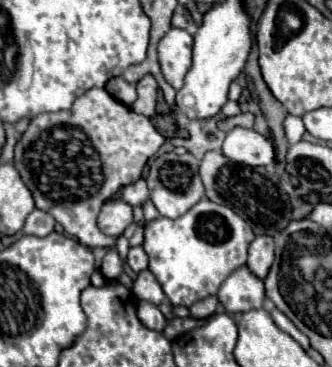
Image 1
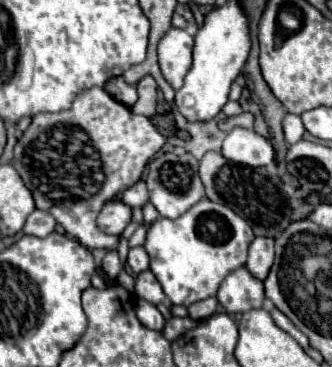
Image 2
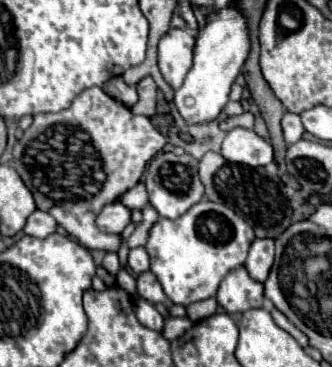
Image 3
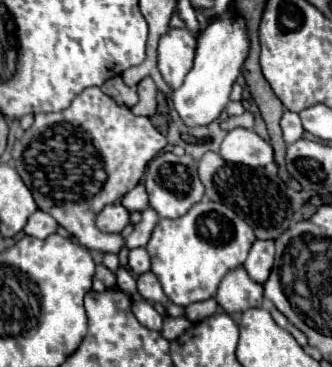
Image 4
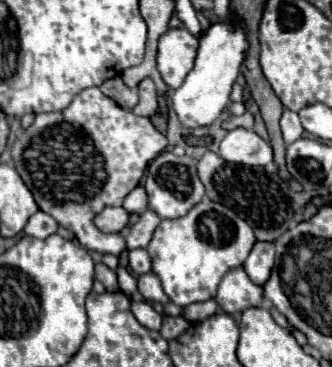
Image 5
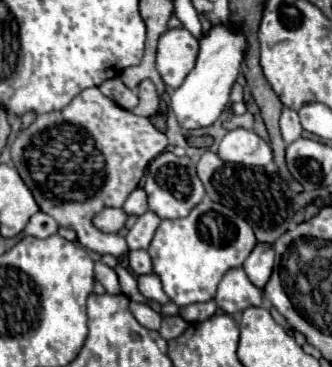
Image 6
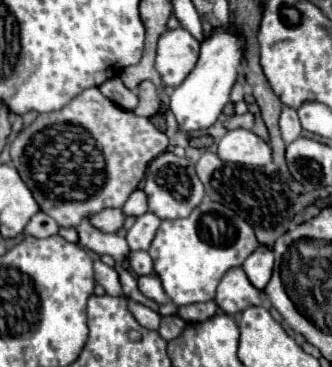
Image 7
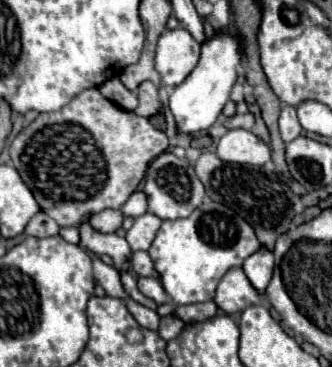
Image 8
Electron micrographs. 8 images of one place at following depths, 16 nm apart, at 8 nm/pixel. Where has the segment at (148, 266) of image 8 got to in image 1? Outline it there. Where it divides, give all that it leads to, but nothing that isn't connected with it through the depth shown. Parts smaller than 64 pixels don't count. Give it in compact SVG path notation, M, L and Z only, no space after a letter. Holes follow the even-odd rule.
M136 246L136 248L130 248L130 252L128 252L128 266L138 274L138 272L142 272L142 270L146 270L148 268L148 254L144 252L144 248L142 246Z

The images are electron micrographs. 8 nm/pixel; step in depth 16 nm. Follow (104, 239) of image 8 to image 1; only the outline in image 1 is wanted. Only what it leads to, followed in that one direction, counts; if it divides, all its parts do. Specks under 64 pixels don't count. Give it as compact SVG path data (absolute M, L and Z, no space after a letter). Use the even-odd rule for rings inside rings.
M90 88L82 96L78 96L68 110L38 114L32 118L28 130L22 134L14 148L14 168L20 172L24 184L34 196L36 208L52 214L56 222L60 222L66 234L74 236L80 244L88 248L116 248L116 238L106 236L96 226L96 216L104 202L116 196L124 186L136 182L146 162L160 150L166 138L154 128L154 124L136 112L132 112L122 102L114 100L104 88Z

